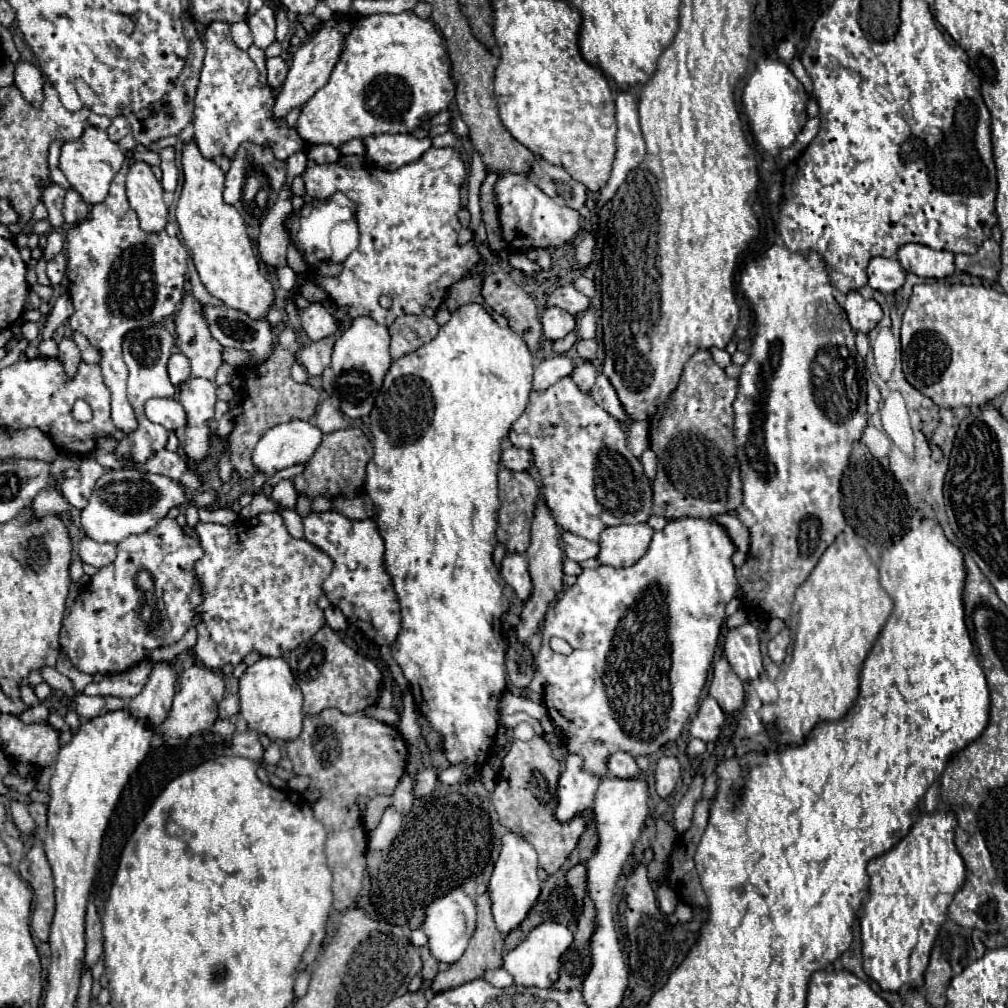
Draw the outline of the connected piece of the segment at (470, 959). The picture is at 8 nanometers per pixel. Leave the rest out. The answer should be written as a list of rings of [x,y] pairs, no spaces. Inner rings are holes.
[[[488,893],[476,897],[476,911],[478,911],[476,933],[472,935],[470,945],[468,945],[468,949],[464,951],[464,955],[462,955],[454,965],[450,965],[448,971],[442,971],[442,973],[436,975],[436,979],[434,979],[434,983],[432,983],[432,991],[434,991],[434,993],[448,991],[448,989],[458,987],[458,985],[464,985],[464,983],[468,983],[468,981],[480,979],[488,969],[498,969],[498,967],[502,967],[504,939],[502,939],[502,935],[496,931],[496,925],[494,925],[492,913],[490,913],[490,905],[492,905],[492,901],[490,901],[490,895],[488,895]]]

